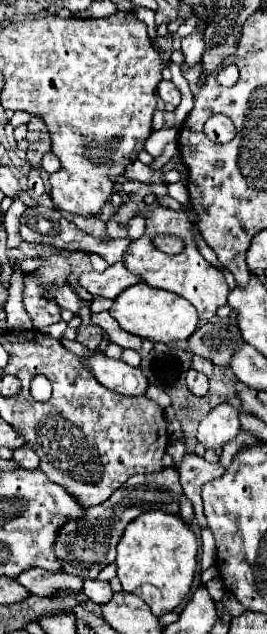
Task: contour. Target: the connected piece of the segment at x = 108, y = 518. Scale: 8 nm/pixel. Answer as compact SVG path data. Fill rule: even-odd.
M164 467L160 473L152 475L134 475L130 477L122 489L112 493L112 497L98 507L88 507L86 519L82 523L68 521L62 527L54 553L64 563L64 571L72 575L80 575L82 579L96 579L96 575L116 559L116 545L130 521L146 511L164 511L178 515L180 513L180 497L182 485L178 471L174 467Z

